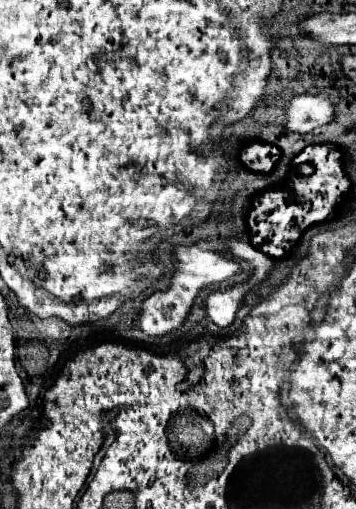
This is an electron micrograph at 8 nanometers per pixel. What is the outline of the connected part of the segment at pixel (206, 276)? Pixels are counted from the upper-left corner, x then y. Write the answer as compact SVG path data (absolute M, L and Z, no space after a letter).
M178 246L174 258L176 258L178 270L170 278L170 290L152 294L144 302L144 308L140 314L140 330L150 334L150 336L166 336L166 334L180 330L184 320L188 318L192 306L196 304L198 294L204 288L210 288L212 284L218 284L224 280L230 280L232 276L236 276L242 270L240 264L236 260L232 260L230 256L224 256L224 254L214 252L214 250L202 250L200 246L190 246L190 248Z

